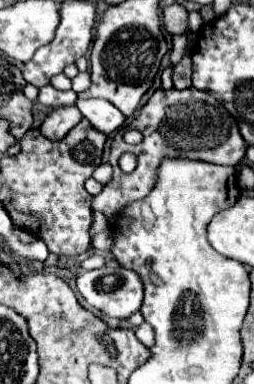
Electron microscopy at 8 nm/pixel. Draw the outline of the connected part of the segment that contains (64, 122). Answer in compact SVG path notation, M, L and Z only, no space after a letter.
M75 105L53 109L45 117L45 121L41 125L41 133L51 141L61 141L81 119L83 119L83 115Z

